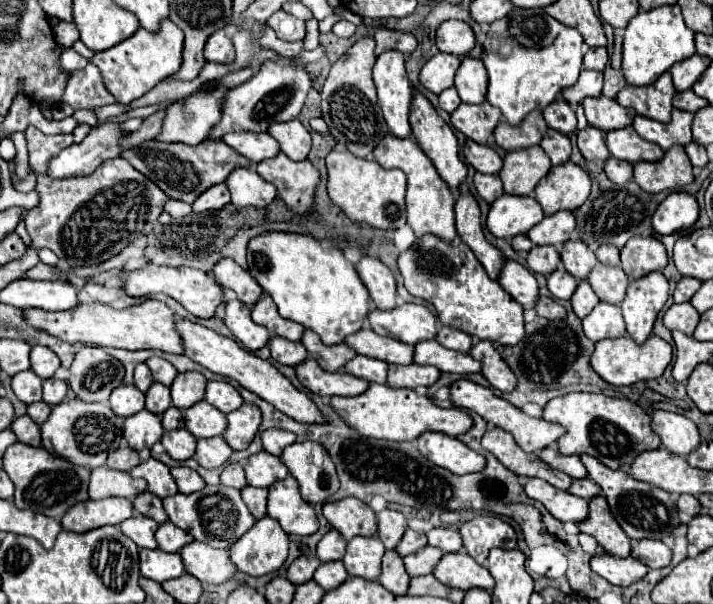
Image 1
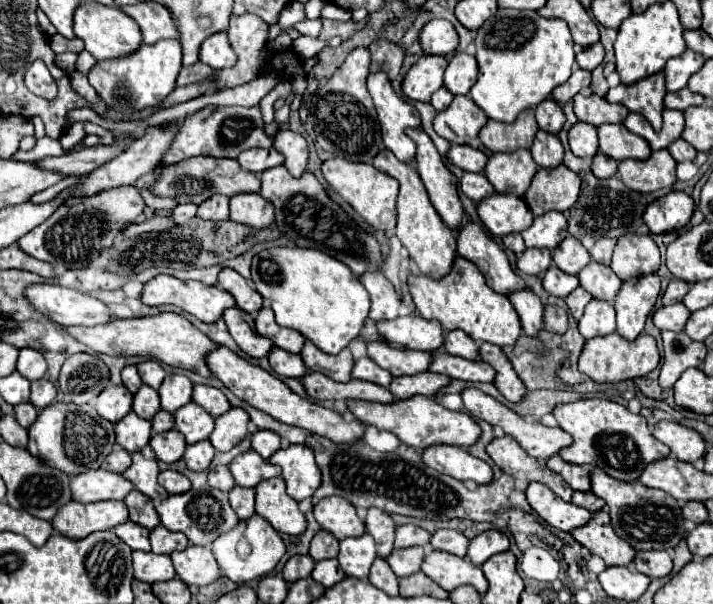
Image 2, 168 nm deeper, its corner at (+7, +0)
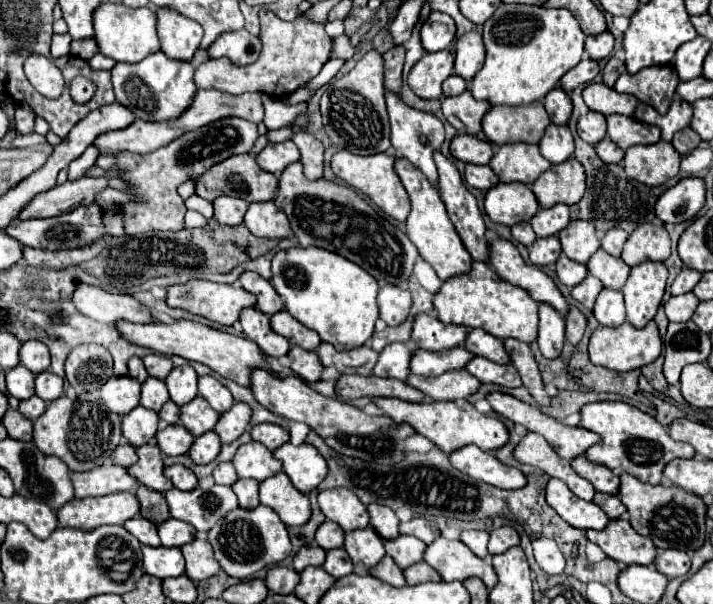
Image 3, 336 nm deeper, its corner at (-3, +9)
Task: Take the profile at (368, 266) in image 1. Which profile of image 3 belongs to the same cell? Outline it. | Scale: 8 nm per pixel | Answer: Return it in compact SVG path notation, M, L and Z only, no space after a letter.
M387 284L387 286L379 288L377 306L379 306L379 316L389 326L397 326L409 314L409 308L411 308L411 292L405 290L405 288Z

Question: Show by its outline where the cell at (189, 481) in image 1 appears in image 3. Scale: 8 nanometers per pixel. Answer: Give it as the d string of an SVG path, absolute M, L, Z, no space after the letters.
M173 464L165 468L165 476L173 482L175 488L179 490L193 490L197 486L197 476L193 474L193 470L185 468L183 464Z

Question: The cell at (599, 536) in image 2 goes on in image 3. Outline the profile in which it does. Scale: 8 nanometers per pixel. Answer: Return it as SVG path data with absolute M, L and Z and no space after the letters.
M625 518L609 520L603 532L587 532L587 538L617 562L647 566L657 556L653 542L645 536L639 536Z

